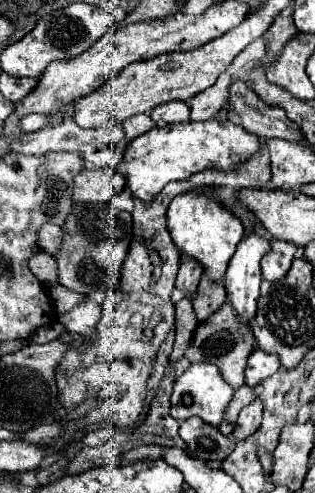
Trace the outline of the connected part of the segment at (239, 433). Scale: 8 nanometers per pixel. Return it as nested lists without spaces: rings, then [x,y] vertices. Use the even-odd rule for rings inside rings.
[[[255,399],[247,407],[243,407],[239,417],[237,417],[233,437],[239,441],[239,439],[247,439],[249,435],[253,435],[259,429],[261,415],[263,415],[263,403],[259,399]]]

